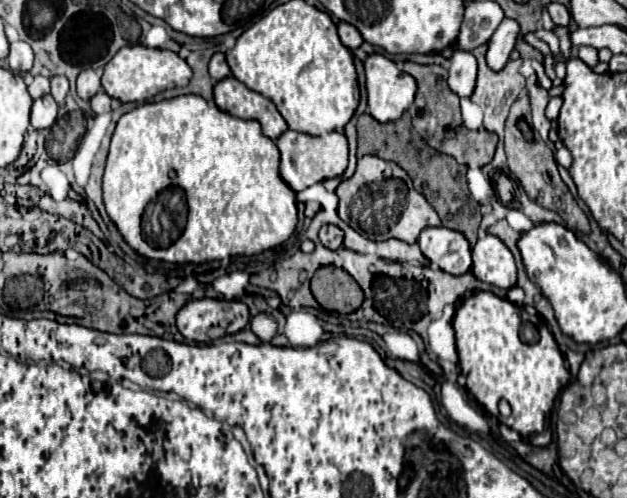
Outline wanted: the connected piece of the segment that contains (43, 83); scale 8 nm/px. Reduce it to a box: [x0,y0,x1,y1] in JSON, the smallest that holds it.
[29,77,49,97]

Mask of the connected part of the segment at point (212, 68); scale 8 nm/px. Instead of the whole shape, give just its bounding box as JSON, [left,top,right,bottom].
[209,53,231,83]

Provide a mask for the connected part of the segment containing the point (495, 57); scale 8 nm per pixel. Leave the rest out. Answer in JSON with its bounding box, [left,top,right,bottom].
[487,19,519,69]

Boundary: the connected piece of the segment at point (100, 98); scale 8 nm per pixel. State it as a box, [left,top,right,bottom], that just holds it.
[91,91,111,115]

